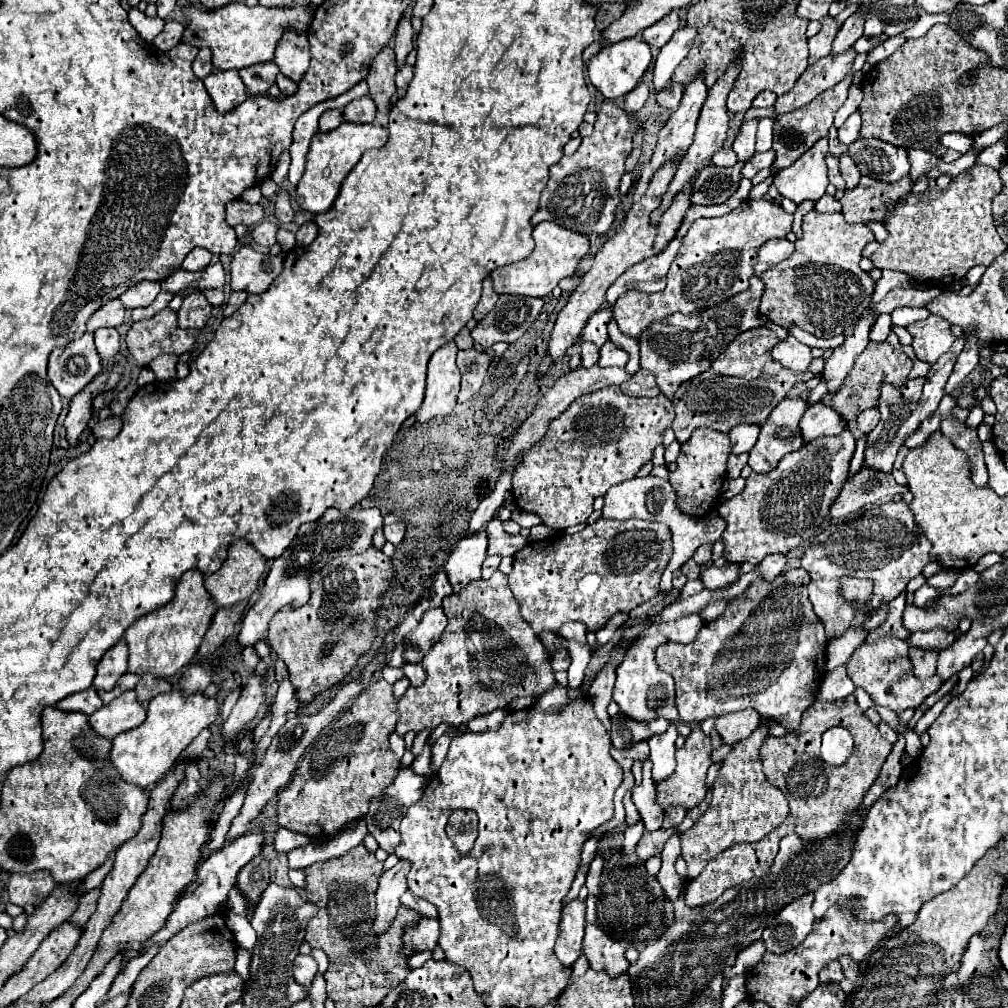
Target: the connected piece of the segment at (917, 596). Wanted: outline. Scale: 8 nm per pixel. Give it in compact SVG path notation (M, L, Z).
M922 585L922 587L914 593L914 605L916 605L916 607L924 607L924 605L930 603L932 599L936 599L936 595L938 595L938 591L936 591L934 587Z

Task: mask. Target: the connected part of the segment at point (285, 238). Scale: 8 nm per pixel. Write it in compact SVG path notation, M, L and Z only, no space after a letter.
M278 229L276 239L282 245L282 251L290 251L294 247L294 233L288 233L286 229Z

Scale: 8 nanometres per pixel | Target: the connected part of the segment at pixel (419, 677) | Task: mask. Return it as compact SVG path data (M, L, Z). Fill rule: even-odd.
M406 663L402 669L404 669L404 673L406 673L411 685L420 686L424 683L426 671L424 671L424 667L420 663Z

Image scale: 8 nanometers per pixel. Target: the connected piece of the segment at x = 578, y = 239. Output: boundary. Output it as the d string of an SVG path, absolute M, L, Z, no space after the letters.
M544 221L540 225L534 227L534 239L536 239L536 249L532 251L532 255L524 261L506 265L506 267L498 267L492 271L492 281L494 281L494 289L502 295L530 295L530 297L546 297L552 293L552 289L560 283L560 279L572 277L578 269L580 259L588 253L590 249L590 241L588 235L580 235L578 231L568 231L552 221Z

